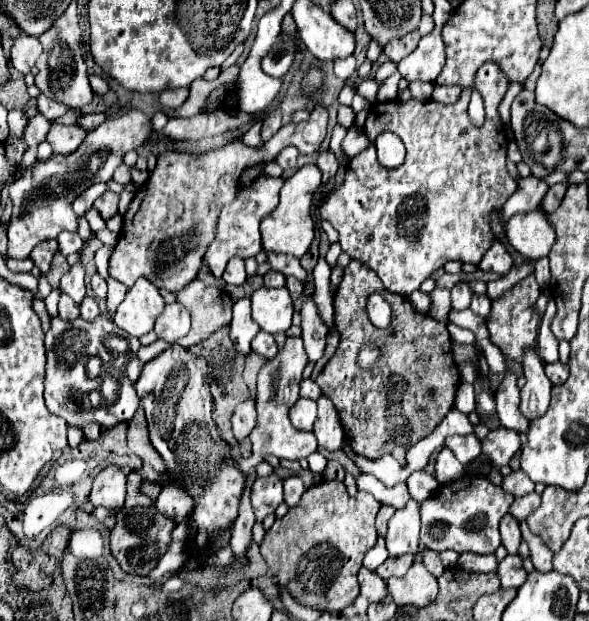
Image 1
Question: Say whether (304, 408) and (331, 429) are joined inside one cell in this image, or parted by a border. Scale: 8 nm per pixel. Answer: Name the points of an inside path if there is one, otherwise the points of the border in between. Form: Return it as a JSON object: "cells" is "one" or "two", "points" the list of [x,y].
{"cells":"two","points":[[313,432],[314,424],[318,415],[318,407],[315,399]]}

